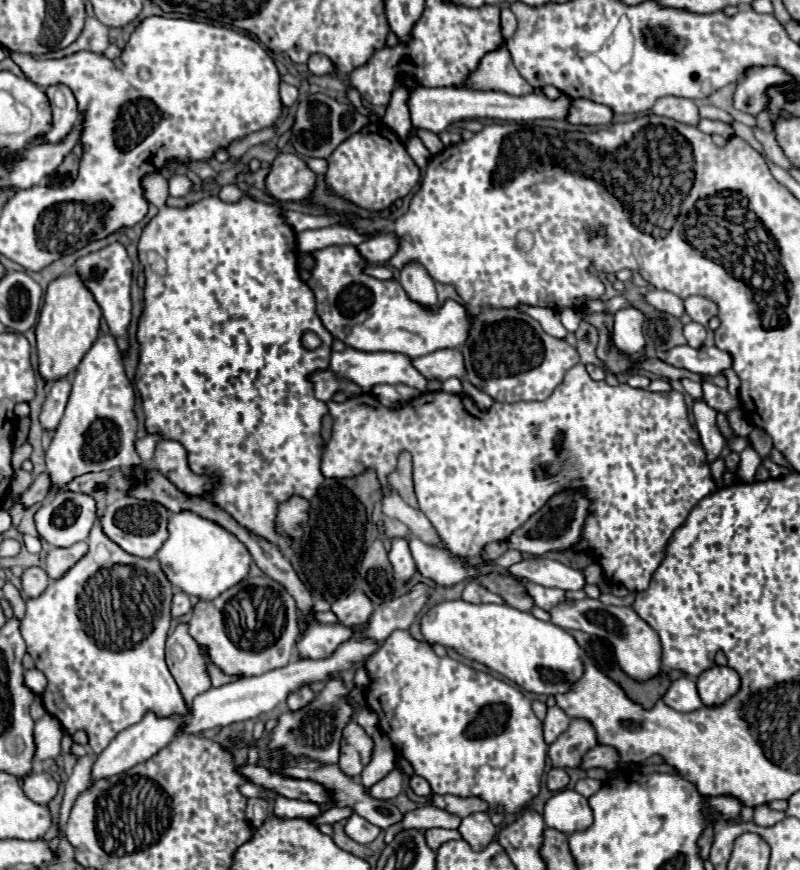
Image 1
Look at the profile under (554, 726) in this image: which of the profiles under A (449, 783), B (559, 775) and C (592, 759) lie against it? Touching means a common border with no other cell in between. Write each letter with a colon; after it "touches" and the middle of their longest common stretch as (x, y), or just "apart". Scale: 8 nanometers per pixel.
A: touches (542, 735)
B: apart
C: apart

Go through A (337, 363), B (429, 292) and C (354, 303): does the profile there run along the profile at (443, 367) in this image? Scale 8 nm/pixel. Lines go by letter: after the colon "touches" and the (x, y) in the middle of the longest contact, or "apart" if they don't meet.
A: touches (418, 370)
B: apart
C: touches (435, 350)

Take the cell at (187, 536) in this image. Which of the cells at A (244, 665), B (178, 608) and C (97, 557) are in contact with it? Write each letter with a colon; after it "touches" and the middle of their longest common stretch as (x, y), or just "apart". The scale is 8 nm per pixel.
A: touches (225, 590)
B: touches (183, 591)
C: touches (164, 572)

